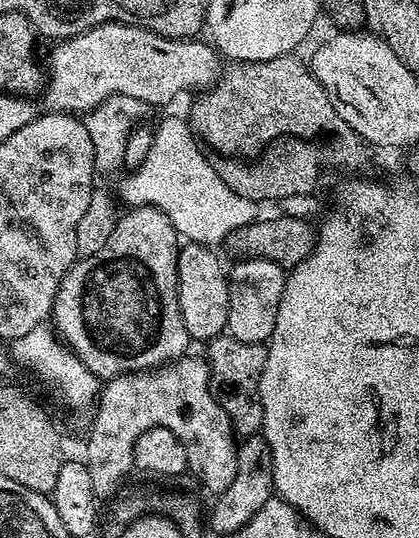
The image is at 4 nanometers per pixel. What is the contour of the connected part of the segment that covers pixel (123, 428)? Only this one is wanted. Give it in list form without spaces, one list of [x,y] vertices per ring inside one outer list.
[[[188,353],[181,359],[174,359],[171,363],[155,367],[151,371],[131,371],[127,375],[118,375],[102,384],[99,398],[93,408],[95,416],[92,417],[91,428],[87,431],[87,455],[85,454],[96,500],[110,500],[124,486],[123,478],[135,467],[133,449],[137,437],[154,427],[169,429],[179,438],[181,445],[185,445],[190,474],[195,474],[203,482],[204,489],[212,491],[212,496],[218,497],[225,493],[233,477],[237,477],[239,449],[236,433],[225,409],[221,409],[215,399],[215,392],[211,390],[211,374],[206,358],[194,359],[193,355]]]

